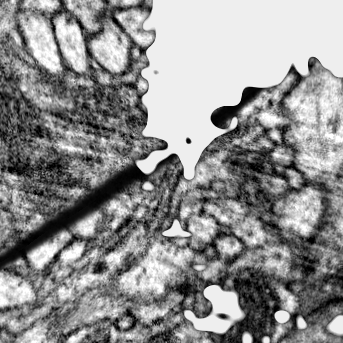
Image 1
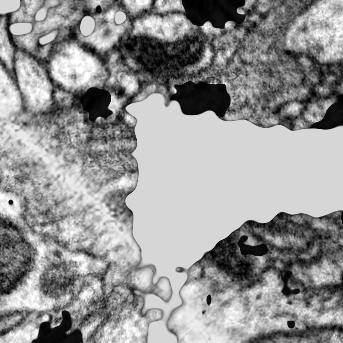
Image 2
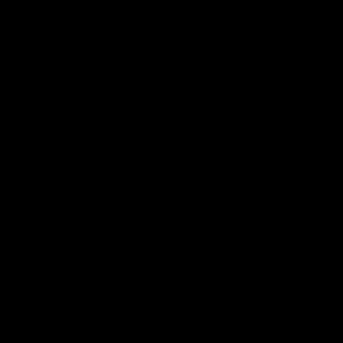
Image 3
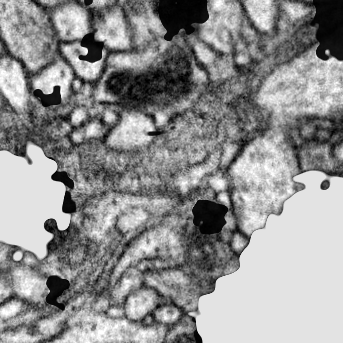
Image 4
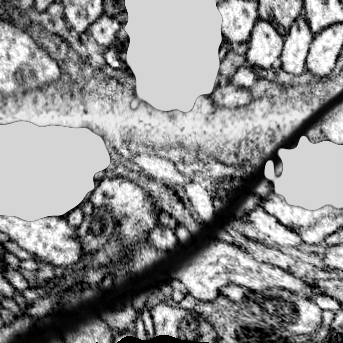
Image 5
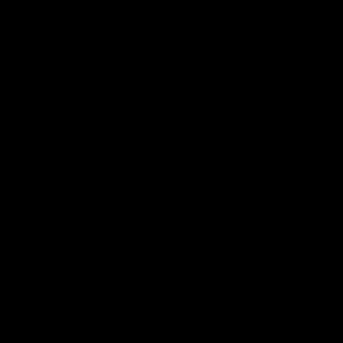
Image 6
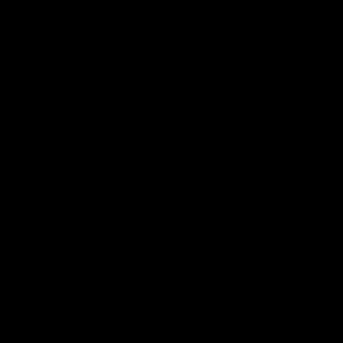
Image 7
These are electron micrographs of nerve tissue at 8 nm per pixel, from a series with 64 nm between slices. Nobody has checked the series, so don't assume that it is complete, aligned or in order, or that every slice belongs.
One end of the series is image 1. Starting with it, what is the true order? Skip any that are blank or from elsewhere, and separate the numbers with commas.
1, 4, 5, 2

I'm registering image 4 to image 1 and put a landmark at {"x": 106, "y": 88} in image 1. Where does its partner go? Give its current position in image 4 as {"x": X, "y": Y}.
{"x": 40, "y": 119}

